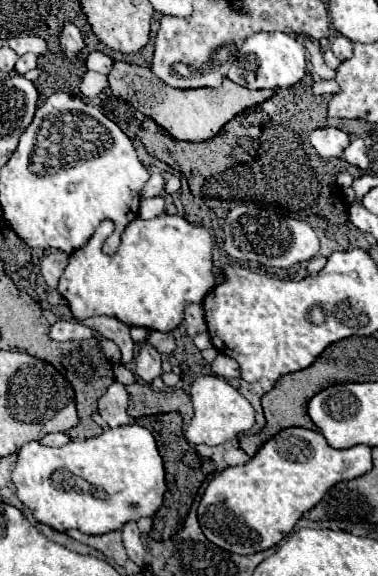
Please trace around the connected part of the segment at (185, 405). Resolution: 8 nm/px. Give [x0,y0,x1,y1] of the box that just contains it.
[127,385,193,421]

